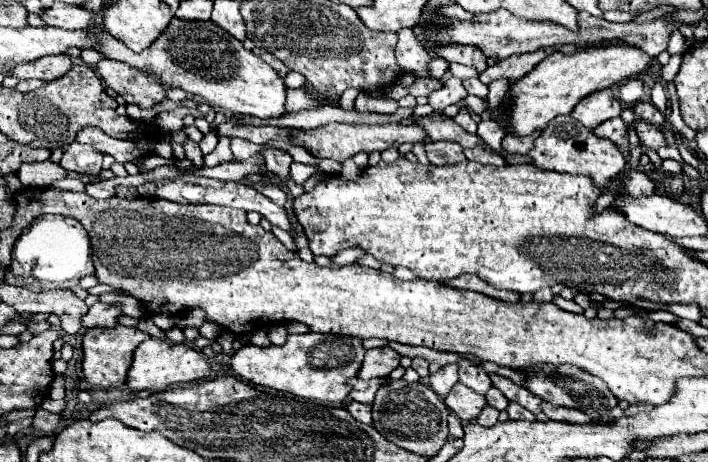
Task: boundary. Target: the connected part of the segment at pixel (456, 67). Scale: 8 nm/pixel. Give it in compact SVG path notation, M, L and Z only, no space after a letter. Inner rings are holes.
M450 64L450 72L454 78L472 78L472 76L478 76L478 72L474 68L468 68L468 66L460 66L460 64Z

